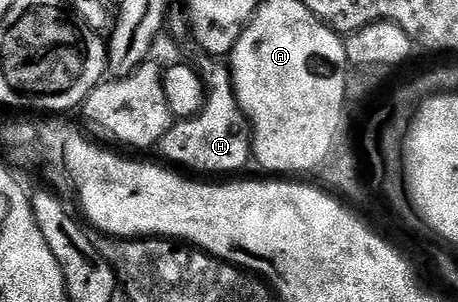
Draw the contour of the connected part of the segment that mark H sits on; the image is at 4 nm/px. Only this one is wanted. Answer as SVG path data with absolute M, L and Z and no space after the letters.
M228 66L218 69L217 88L208 92L204 109L193 119L176 120L173 128L161 138L160 151L163 158L178 163L173 164L178 168L206 171L209 177L229 177L232 171L241 171L251 163L253 132L233 91L233 77Z

